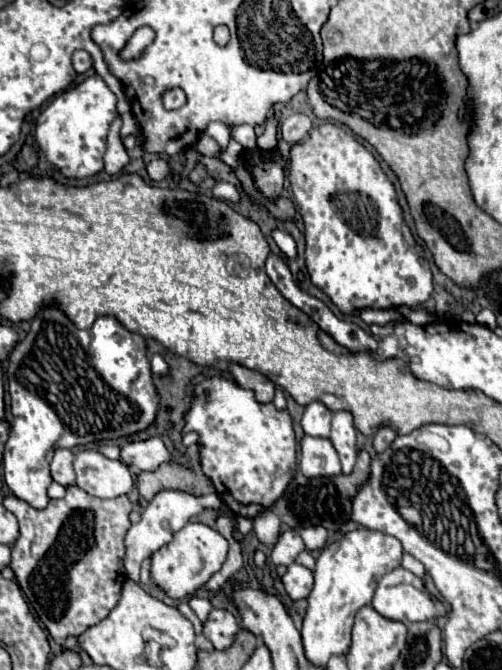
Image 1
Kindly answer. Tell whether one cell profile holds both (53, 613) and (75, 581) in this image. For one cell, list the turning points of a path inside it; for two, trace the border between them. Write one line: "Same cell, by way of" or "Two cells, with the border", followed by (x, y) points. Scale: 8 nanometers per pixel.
Same cell, by way of (63, 596)

